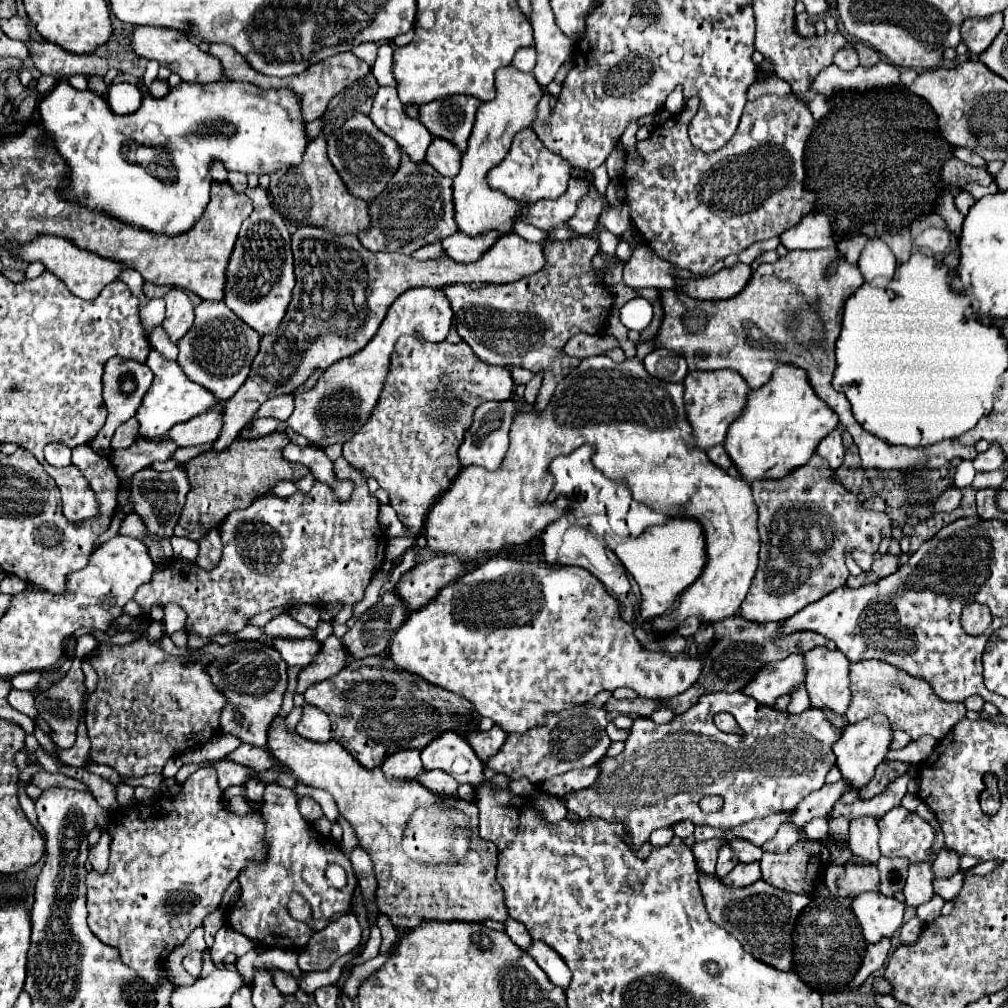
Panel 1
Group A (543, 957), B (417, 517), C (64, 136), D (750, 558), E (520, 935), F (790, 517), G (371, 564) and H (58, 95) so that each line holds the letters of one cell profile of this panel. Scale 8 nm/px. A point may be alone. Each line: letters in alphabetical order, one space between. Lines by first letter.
A
B
C H
D
E
F
G

